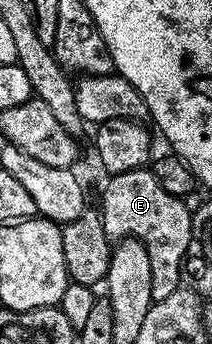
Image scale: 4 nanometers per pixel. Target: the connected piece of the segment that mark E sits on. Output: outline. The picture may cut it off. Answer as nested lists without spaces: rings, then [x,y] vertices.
[[[150,168],[113,174],[107,181],[104,191],[100,194],[98,209],[108,239],[137,238],[146,248],[146,252],[150,256],[153,295],[166,295],[181,289],[184,258],[188,254],[192,239],[193,211],[186,208],[182,198],[170,196],[170,192],[166,192],[166,188],[162,188],[162,184],[158,184],[158,176],[154,176],[154,172]]]

